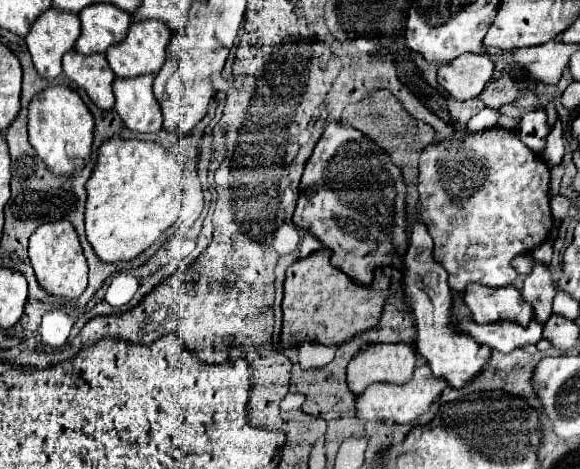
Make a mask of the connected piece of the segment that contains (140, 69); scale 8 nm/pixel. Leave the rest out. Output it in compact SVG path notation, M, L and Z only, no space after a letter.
M131 22L125 42L109 48L105 52L107 62L117 78L137 78L143 74L157 74L167 60L167 46L171 42L171 32L161 26L161 22Z

